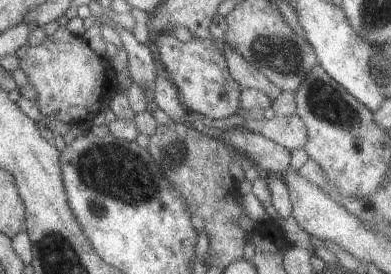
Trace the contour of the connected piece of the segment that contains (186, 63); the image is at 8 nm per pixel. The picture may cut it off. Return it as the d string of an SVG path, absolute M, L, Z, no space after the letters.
M162 31L152 37L150 51L154 53L160 75L176 85L180 101L188 113L196 111L210 119L222 119L234 115L234 111L238 109L238 97L242 87L230 77L226 59L212 41L192 37L186 43L182 43L170 31Z

